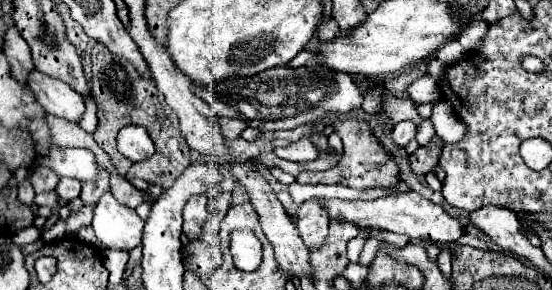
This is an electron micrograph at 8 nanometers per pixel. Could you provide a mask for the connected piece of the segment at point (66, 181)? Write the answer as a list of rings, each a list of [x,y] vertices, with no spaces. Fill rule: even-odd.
[[[61,178],[57,188],[55,188],[57,196],[63,198],[63,200],[73,200],[73,198],[79,198],[79,192],[81,192],[81,182],[79,180],[73,180],[73,178]]]

